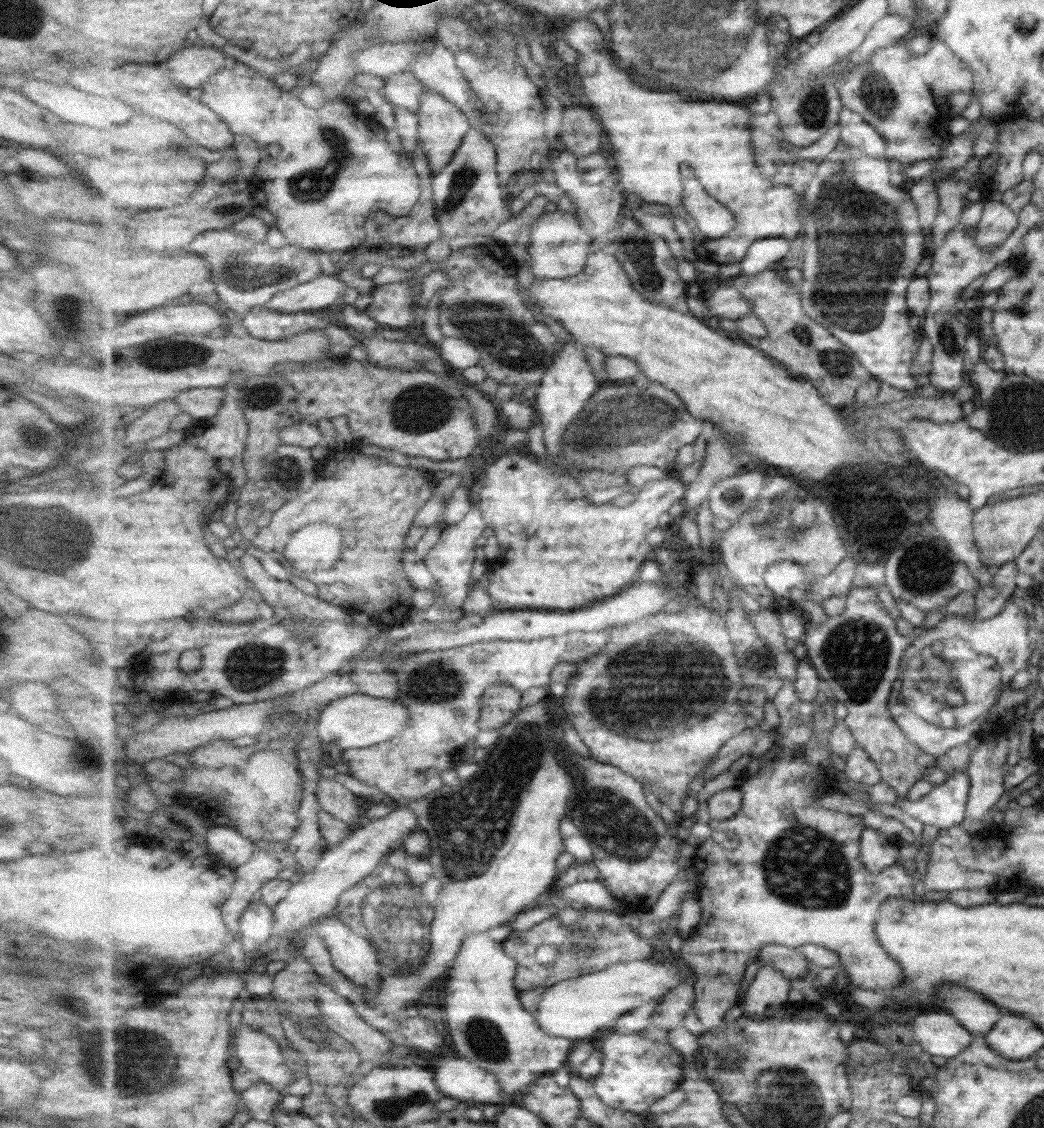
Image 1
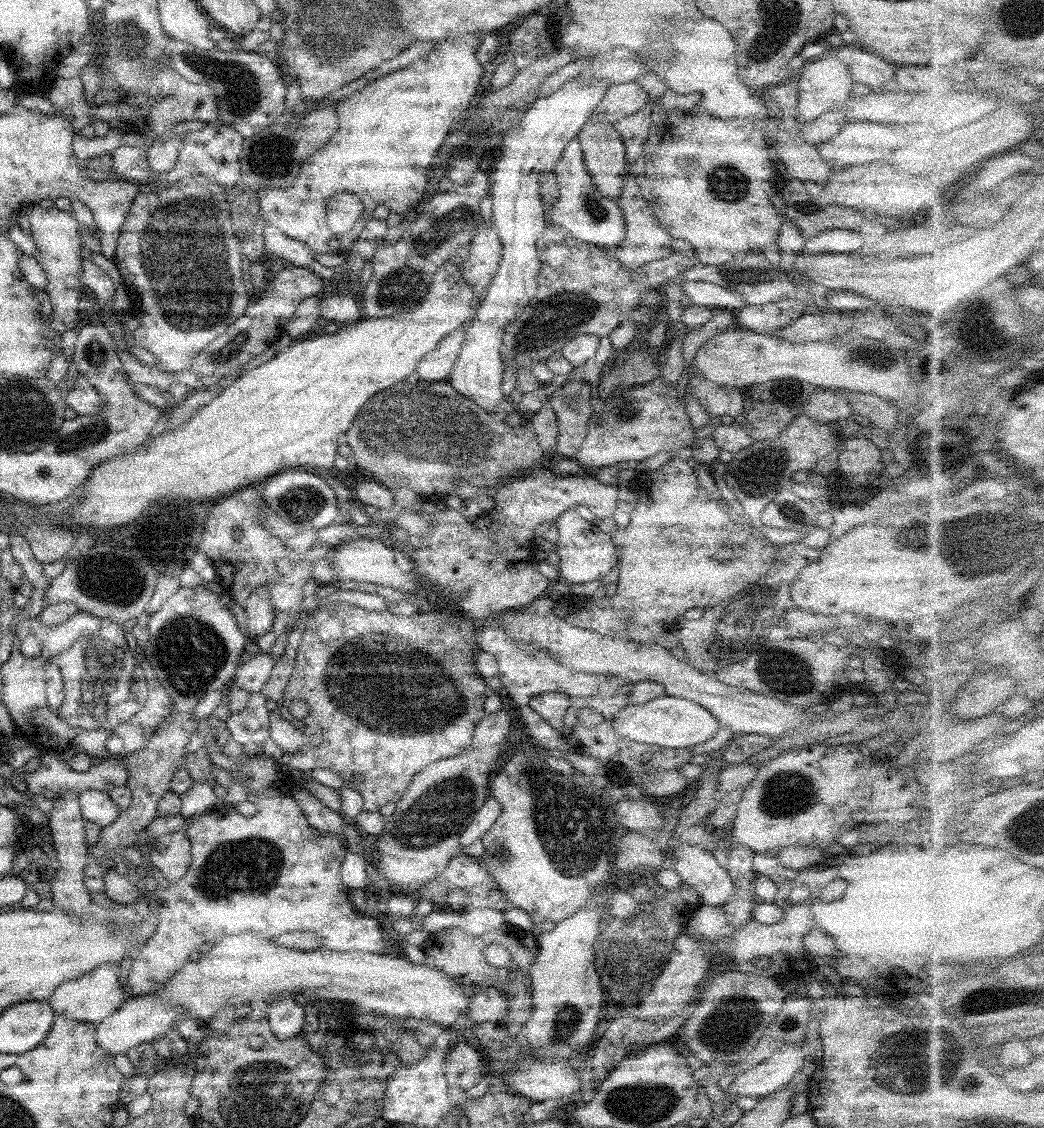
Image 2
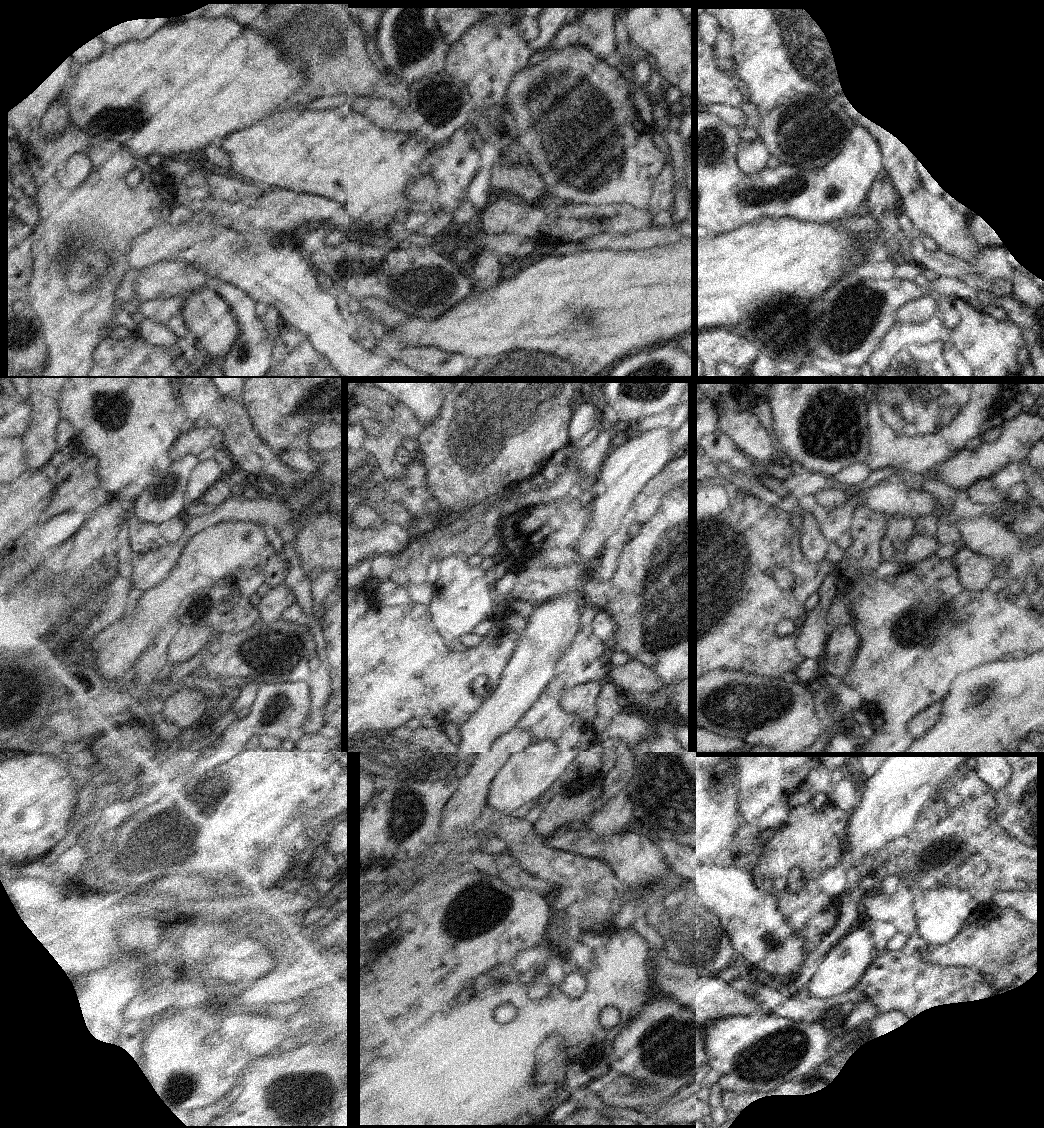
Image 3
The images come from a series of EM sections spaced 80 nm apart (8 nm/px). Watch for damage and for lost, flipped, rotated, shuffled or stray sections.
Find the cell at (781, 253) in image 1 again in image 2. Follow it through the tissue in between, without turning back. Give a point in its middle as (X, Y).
(275, 245)

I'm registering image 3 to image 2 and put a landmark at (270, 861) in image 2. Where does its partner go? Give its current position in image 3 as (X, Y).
(906, 634)

